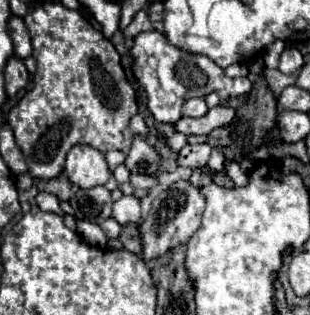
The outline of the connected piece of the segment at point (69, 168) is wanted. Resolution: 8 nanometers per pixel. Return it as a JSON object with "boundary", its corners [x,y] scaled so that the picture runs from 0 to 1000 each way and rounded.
{"boundary":[[[245,460],[226,473],[206,549],[258,600],[342,587],[355,568],[355,530],[335,505],[335,486],[290,460]]]}

